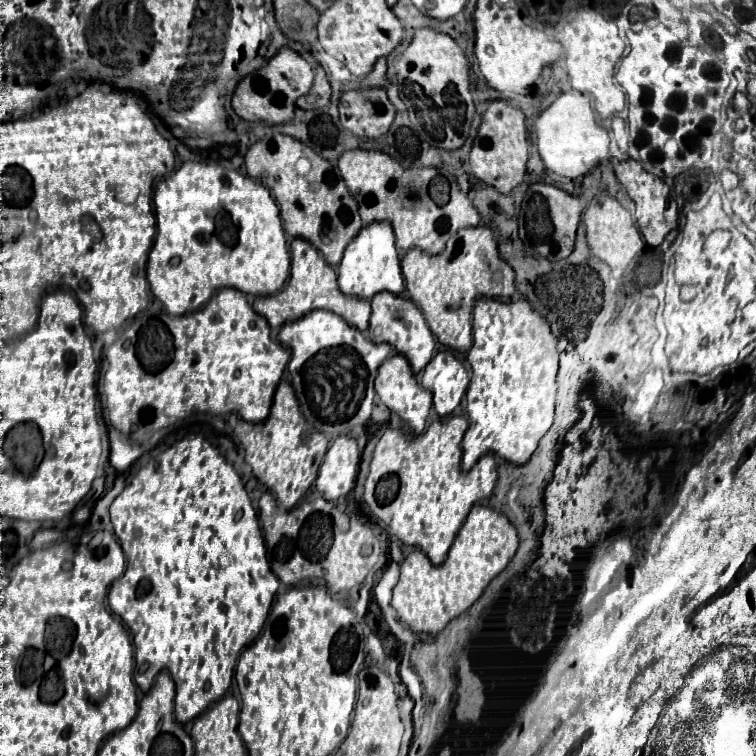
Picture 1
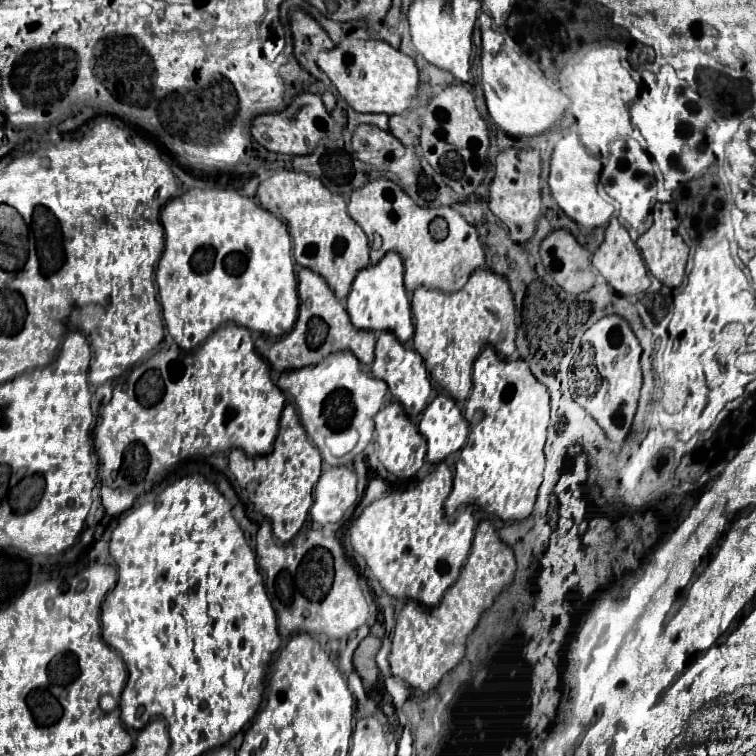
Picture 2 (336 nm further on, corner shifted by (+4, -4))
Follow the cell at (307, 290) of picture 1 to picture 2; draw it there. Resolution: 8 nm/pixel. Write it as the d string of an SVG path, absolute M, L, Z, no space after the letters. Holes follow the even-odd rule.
M306 268L300 270L298 294L300 294L300 316L292 332L276 340L270 340L266 336L256 338L256 350L270 364L274 372L306 368L308 364L318 364L324 356L330 356L332 352L342 352L342 350L352 352L362 366L368 366L374 360L374 342L376 342L374 334L368 330L354 328L344 304L340 304L340 300L328 288L322 276Z

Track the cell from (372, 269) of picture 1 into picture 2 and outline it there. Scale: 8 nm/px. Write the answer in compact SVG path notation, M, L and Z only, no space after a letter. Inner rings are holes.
M388 252L378 264L358 272L352 290L346 300L350 320L360 330L372 332L394 332L394 336L406 344L414 334L412 308L404 288L404 264L396 252Z

